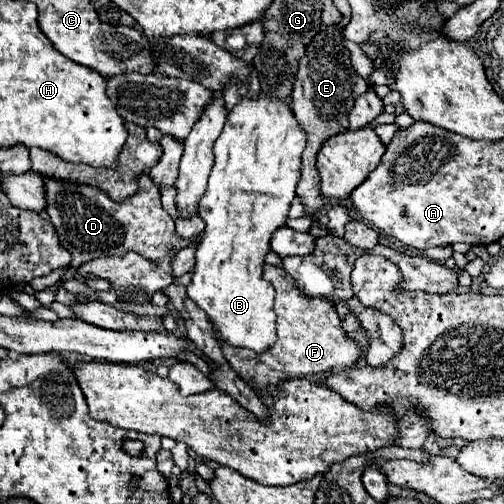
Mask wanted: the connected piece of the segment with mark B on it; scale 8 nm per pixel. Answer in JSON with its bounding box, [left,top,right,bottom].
[186,94,306,354]

